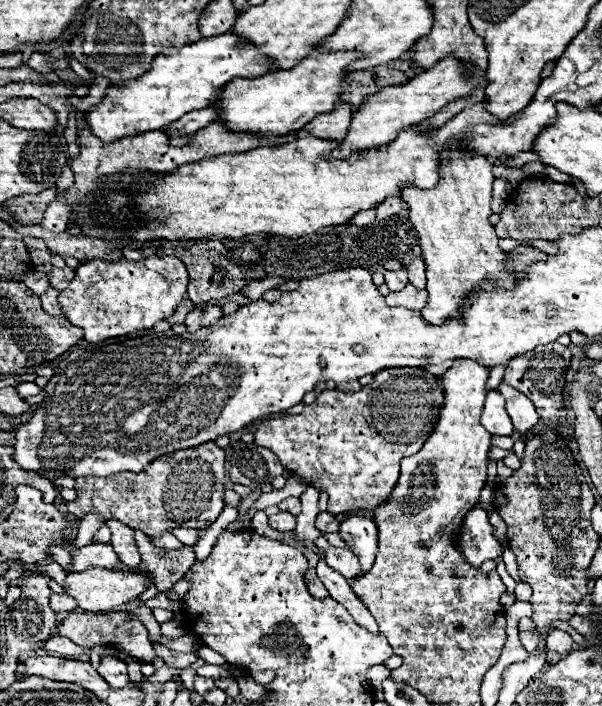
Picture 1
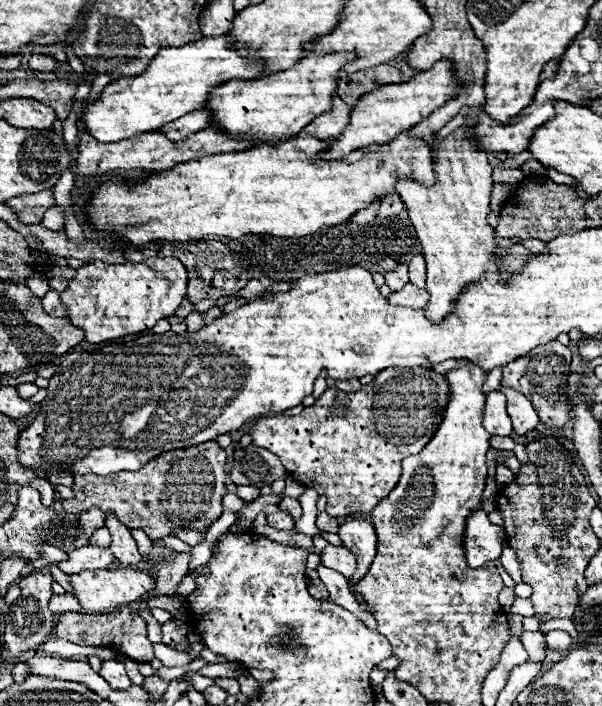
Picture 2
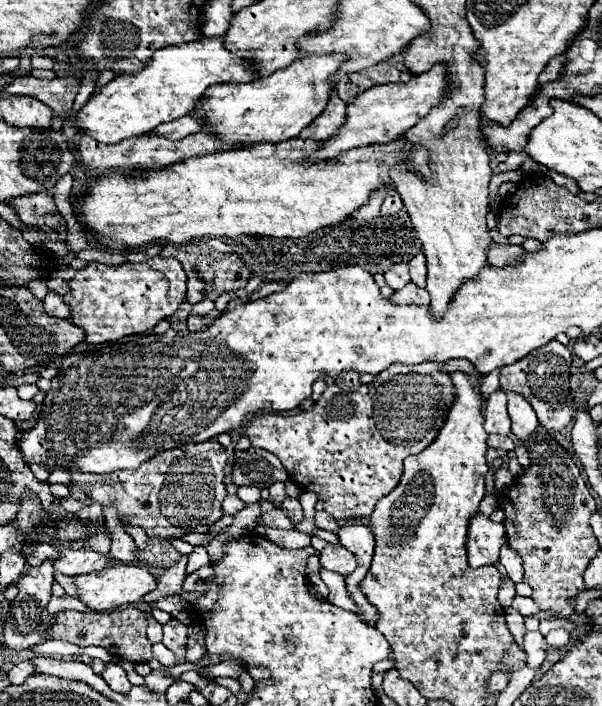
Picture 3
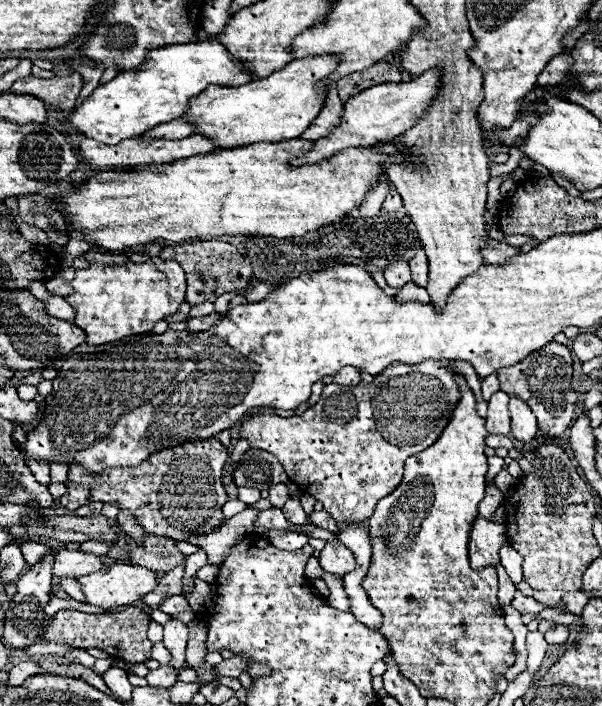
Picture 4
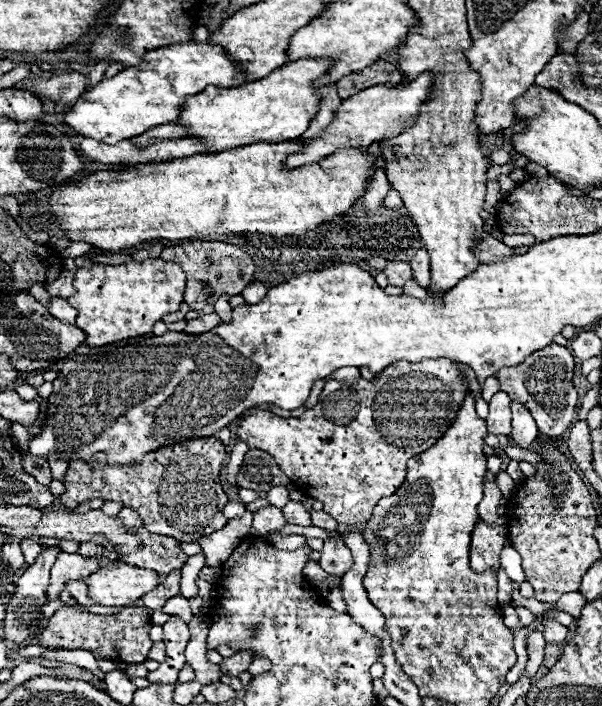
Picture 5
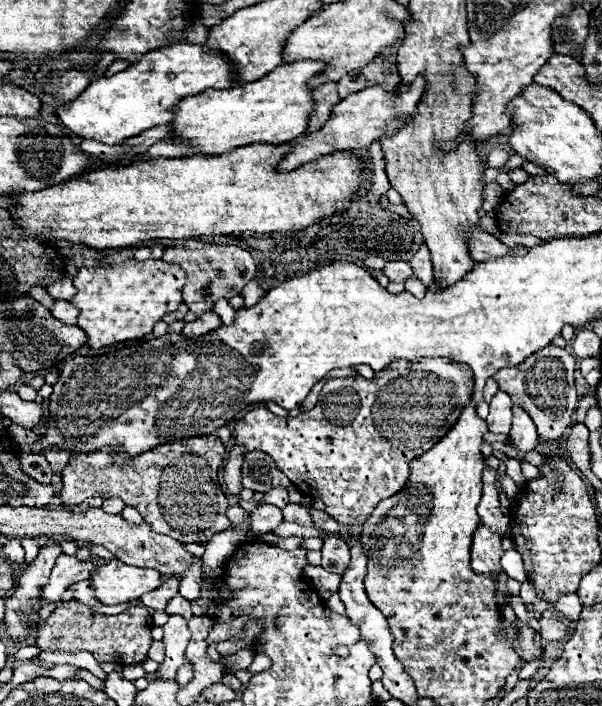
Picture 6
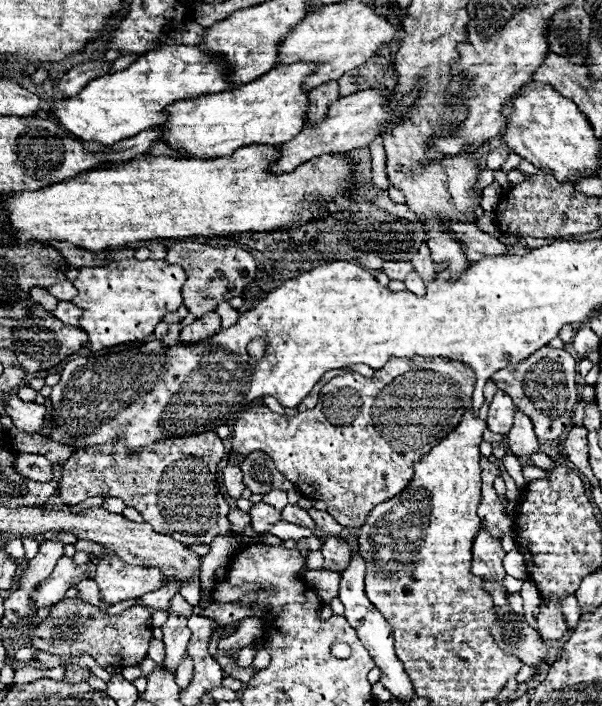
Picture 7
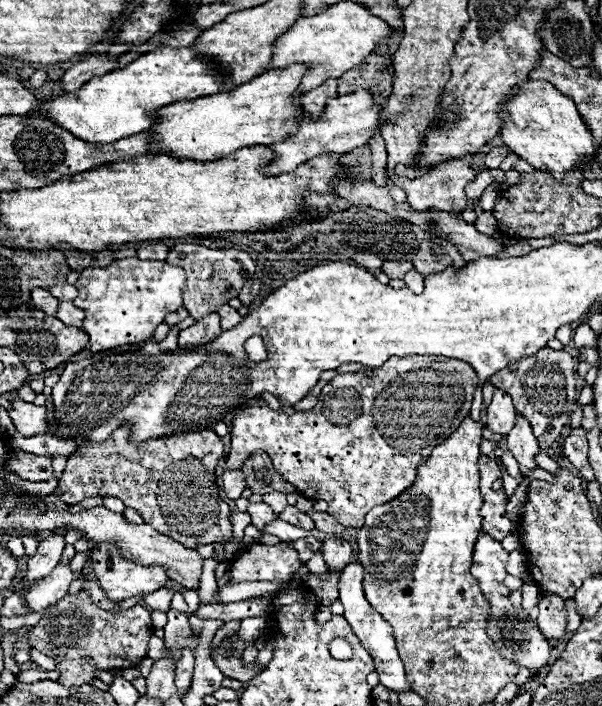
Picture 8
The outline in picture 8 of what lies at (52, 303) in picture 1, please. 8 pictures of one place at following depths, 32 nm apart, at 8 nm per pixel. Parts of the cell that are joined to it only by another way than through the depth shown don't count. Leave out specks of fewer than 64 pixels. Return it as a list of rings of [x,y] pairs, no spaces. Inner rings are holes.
[[[60,302],[58,312],[56,312],[56,318],[62,320],[64,324],[68,324],[68,326],[80,328],[82,326],[82,320],[84,320],[84,310],[82,308],[76,308],[72,302]]]

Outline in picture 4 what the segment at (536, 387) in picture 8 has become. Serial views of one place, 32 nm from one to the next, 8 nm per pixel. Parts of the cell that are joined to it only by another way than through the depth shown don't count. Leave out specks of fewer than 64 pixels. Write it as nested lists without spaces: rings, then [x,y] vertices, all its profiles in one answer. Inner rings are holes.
[[[552,342],[546,344],[544,348],[532,352],[532,356],[526,356],[520,364],[508,366],[508,368],[500,368],[498,370],[498,378],[500,378],[500,390],[514,394],[518,398],[522,398],[524,402],[528,402],[528,406],[532,408],[532,412],[536,414],[538,426],[550,434],[562,434],[572,418],[574,418],[574,392],[570,386],[570,378],[572,378],[572,354],[566,346]]]

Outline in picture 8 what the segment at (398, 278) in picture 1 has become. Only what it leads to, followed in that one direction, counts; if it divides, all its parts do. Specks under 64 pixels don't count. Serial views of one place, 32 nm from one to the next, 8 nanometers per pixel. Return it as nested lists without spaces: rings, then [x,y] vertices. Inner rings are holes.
[[[384,262],[382,264],[382,272],[386,272],[390,278],[404,278],[410,268],[412,268],[410,262]]]

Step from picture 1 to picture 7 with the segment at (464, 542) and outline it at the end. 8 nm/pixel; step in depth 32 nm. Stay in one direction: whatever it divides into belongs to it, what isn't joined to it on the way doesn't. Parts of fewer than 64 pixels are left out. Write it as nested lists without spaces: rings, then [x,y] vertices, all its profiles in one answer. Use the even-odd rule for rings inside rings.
[[[480,528],[472,546],[472,574],[488,580],[484,588],[494,598],[494,608],[498,618],[504,618],[506,612],[510,612],[510,604],[506,600],[508,592],[502,586],[502,580],[506,576],[502,566],[504,554],[506,552],[502,550],[500,540],[496,540],[496,536],[492,536],[488,530]]]

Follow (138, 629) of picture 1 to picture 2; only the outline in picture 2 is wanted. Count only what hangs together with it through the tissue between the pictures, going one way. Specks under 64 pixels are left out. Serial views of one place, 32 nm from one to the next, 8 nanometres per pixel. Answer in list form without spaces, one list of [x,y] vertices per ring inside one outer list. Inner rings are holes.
[[[120,610],[110,614],[82,614],[82,612],[66,612],[60,616],[54,634],[56,638],[66,638],[78,646],[104,646],[124,654],[136,662],[150,662],[154,658],[154,650],[150,640],[146,638],[146,624],[136,614],[136,610]]]

